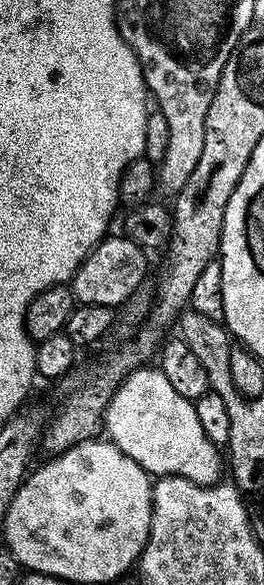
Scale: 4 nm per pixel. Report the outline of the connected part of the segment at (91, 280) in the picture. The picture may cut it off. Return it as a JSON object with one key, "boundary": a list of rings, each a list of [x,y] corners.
{"boundary":[[[125,235],[105,236],[93,247],[86,260],[76,268],[70,288],[81,305],[123,306],[141,288],[144,276],[148,273],[149,254],[138,243]]]}

